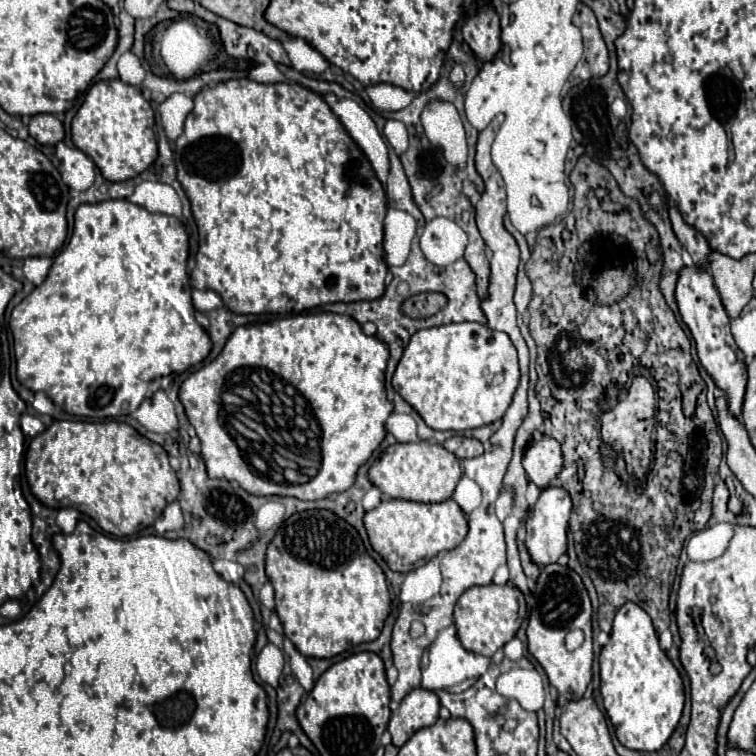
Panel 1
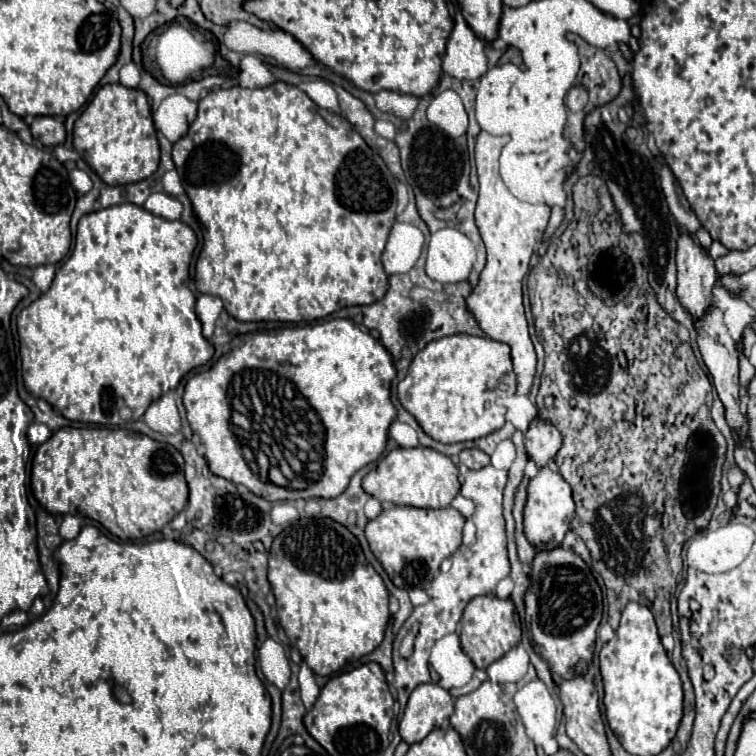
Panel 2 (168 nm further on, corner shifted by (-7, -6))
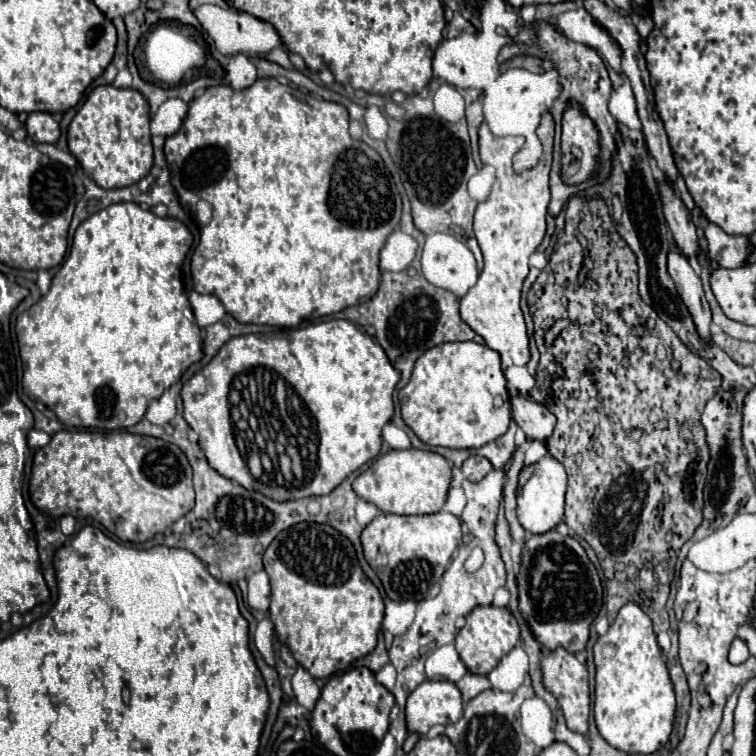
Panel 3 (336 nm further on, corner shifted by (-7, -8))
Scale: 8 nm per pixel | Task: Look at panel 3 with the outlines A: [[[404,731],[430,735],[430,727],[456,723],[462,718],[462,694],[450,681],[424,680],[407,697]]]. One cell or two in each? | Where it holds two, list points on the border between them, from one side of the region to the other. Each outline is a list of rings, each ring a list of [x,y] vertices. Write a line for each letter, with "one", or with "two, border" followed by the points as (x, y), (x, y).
A: one

